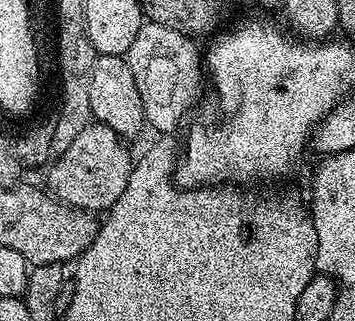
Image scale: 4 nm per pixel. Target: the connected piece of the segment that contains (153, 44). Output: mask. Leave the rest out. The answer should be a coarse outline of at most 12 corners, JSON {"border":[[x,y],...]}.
{"border":[[144,20],[126,59],[146,124],[171,132],[205,89],[196,42]]}

